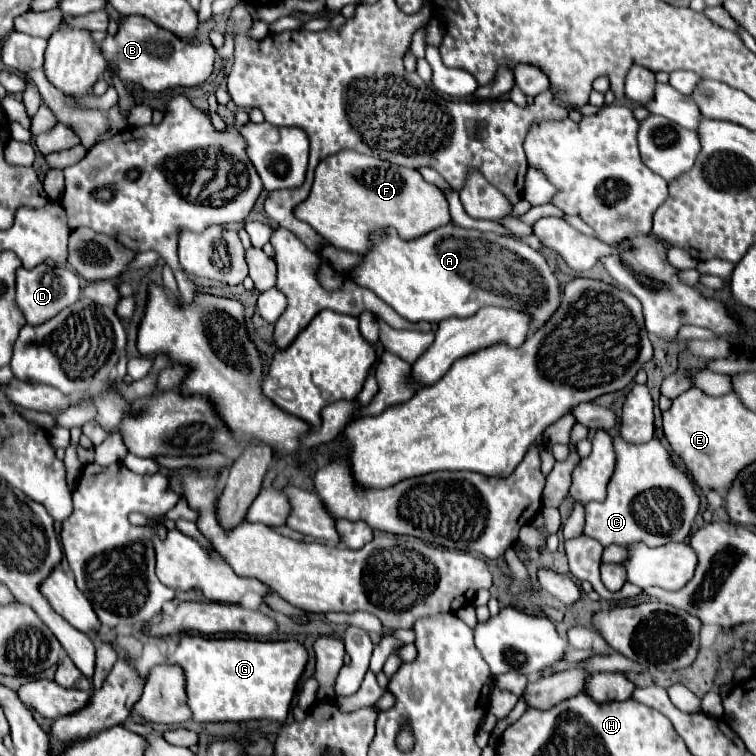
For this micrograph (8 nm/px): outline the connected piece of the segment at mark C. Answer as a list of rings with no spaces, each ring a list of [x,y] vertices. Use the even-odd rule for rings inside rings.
[[[621,436],[613,438],[617,456],[615,472],[607,484],[607,498],[585,506],[585,536],[597,540],[601,546],[643,542],[647,546],[663,546],[667,542],[683,542],[699,514],[699,494],[693,480],[675,466],[671,454],[653,438],[645,444],[625,442]],[[667,492],[669,492],[669,522],[667,522]]]

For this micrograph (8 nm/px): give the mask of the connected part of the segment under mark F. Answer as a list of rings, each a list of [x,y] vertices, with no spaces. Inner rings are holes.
[[[341,150],[315,168],[309,200],[295,208],[295,216],[315,228],[331,246],[357,254],[369,248],[367,236],[383,226],[393,226],[401,238],[411,240],[451,222],[443,192],[425,182],[417,170],[369,158],[355,150]]]

